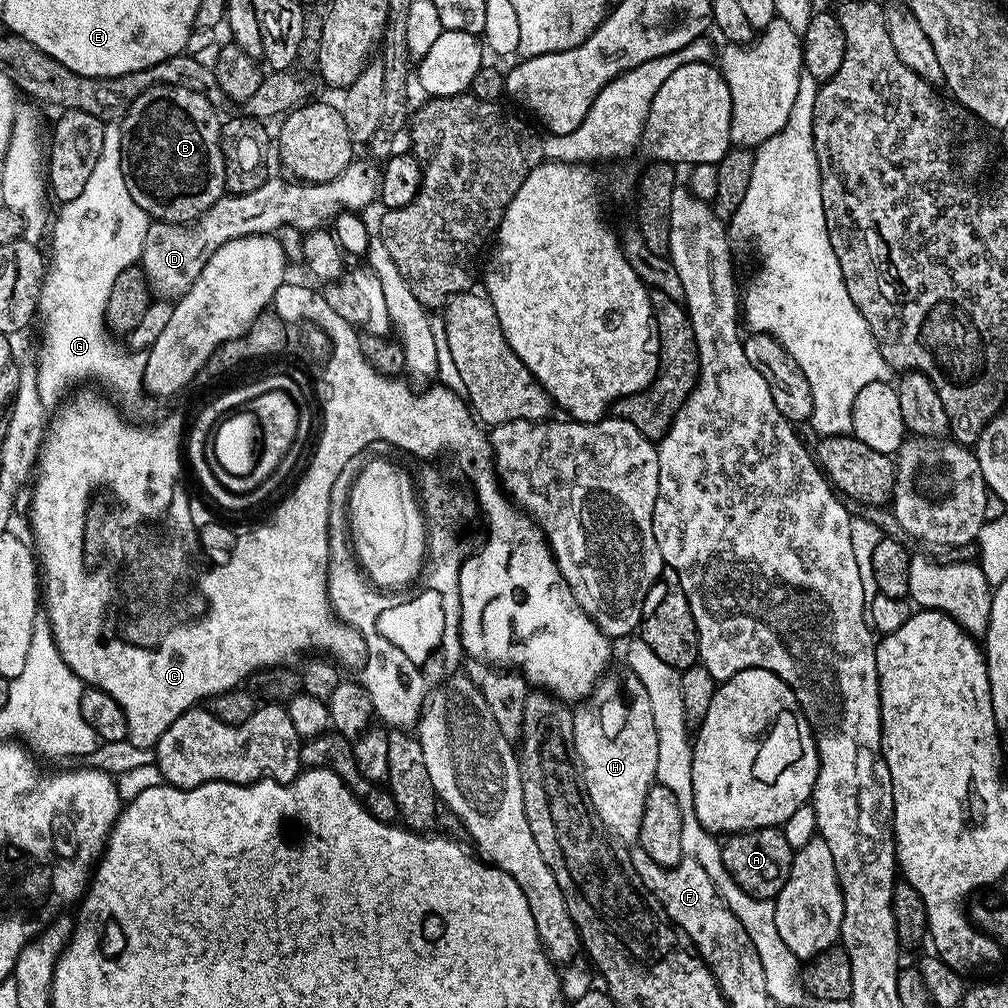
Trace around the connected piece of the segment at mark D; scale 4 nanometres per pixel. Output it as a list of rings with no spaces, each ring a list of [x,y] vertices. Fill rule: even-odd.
[[[353,159],[342,175],[328,183],[288,182],[271,177],[256,190],[225,194],[191,225],[151,221],[143,239],[140,259],[140,268],[147,278],[149,291],[162,300],[183,296],[197,280],[214,251],[234,238],[271,235],[283,226],[295,226],[303,232],[312,231],[325,227],[330,218],[339,217],[343,212],[356,214],[364,210],[360,208],[377,199],[381,174],[375,163],[364,160]]]

